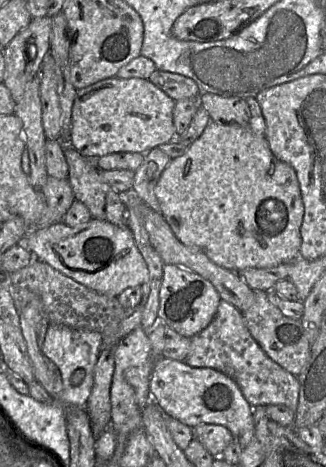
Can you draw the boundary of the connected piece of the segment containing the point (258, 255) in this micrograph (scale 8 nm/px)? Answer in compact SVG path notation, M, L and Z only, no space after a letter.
M210 120L202 134L187 147L185 152L170 161L161 173L154 192L160 205L160 213L177 239L190 249L204 252L212 262L220 267L241 272L249 268L273 267L292 261L299 256L301 245L300 226L303 220L304 206L295 170L289 164L277 159L269 147L265 135L254 133L248 124L239 125Z

